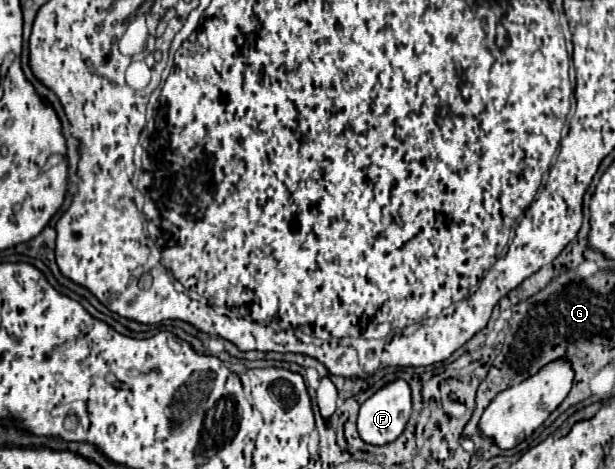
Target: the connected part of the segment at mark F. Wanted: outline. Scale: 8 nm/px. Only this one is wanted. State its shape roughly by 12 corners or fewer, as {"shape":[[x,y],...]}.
{"shape":[[396,380],[360,406],[366,444],[394,442],[410,418],[410,386]]}

